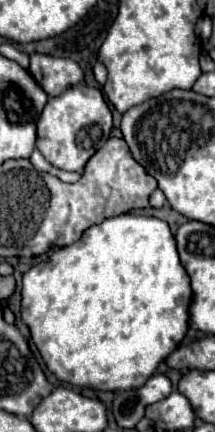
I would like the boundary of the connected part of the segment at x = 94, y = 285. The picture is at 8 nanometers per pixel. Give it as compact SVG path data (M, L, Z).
M122 214L122 216L114 216L114 218L106 218L102 224L94 224L90 226L80 240L76 240L70 246L58 248L54 250L48 260L32 266L24 276L22 276L22 290L20 290L20 316L22 322L30 328L30 336L36 344L36 348L40 350L48 370L52 374L56 374L58 380L68 382L72 386L78 388L90 388L90 390L132 390L132 386L142 386L158 368L158 364L176 350L176 346L180 344L180 340L184 338L186 330L188 330L188 306L192 300L192 290L190 290L190 280L188 274L184 270L184 266L180 264L178 252L176 252L176 242L174 236L168 228L168 224L164 220L158 218L150 218L150 216L138 216L138 214Z

